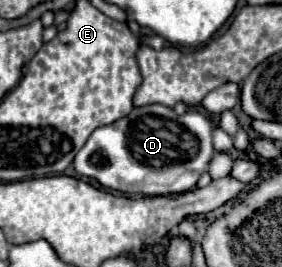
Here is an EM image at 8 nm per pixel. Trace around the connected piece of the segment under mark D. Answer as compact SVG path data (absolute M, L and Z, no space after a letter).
M149 104L141 108L133 108L129 116L97 128L87 144L79 150L73 160L75 172L87 178L97 180L101 186L127 192L127 194L145 194L145 196L169 196L169 194L183 194L185 190L195 188L199 176L207 170L215 148L211 142L213 124L199 112L185 112L177 118L177 114L161 104Z

